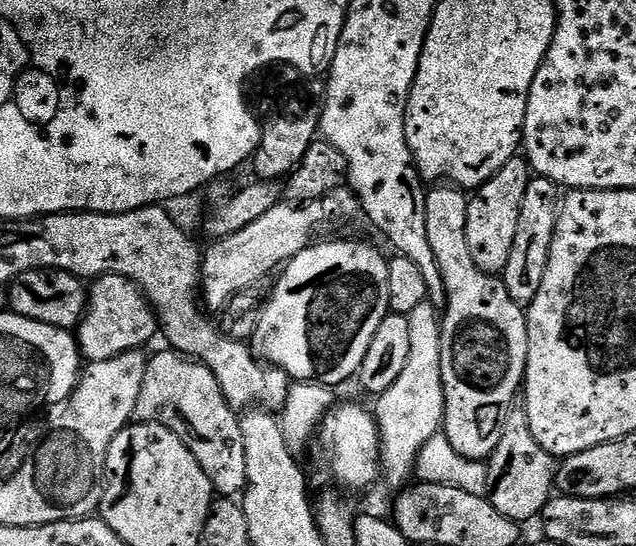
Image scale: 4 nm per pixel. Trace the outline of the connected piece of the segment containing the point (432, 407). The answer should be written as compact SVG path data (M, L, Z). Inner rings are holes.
M429 301L418 304L418 308L408 314L408 319L410 357L406 360L406 368L402 371L402 376L398 376L394 388L379 395L375 399L376 406L374 405L376 426L380 429L382 481L367 495L368 503L362 507L362 513L375 518L393 517L396 495L413 481L416 461L426 440L441 433L444 424L441 319Z

